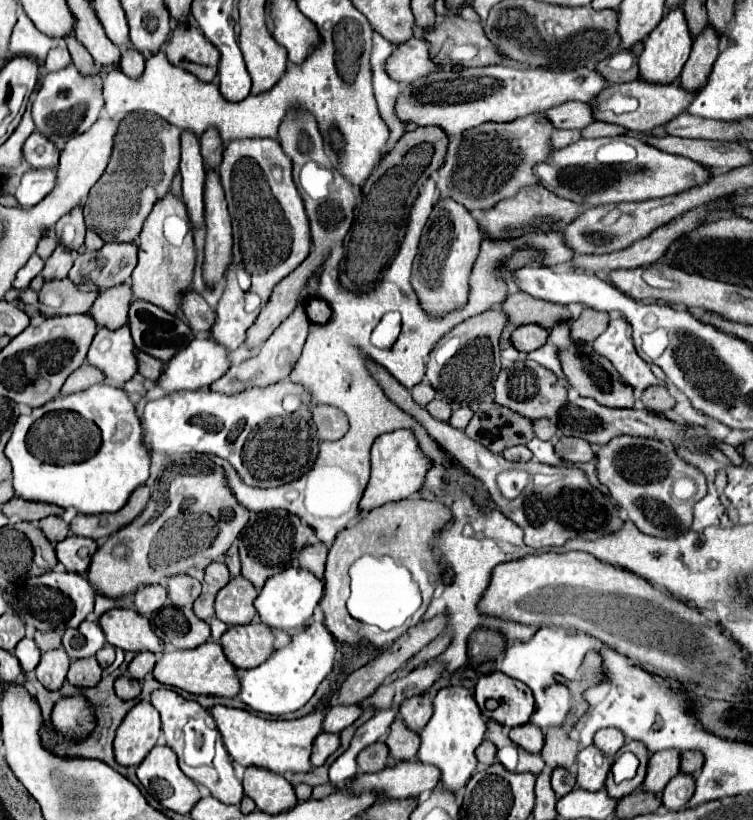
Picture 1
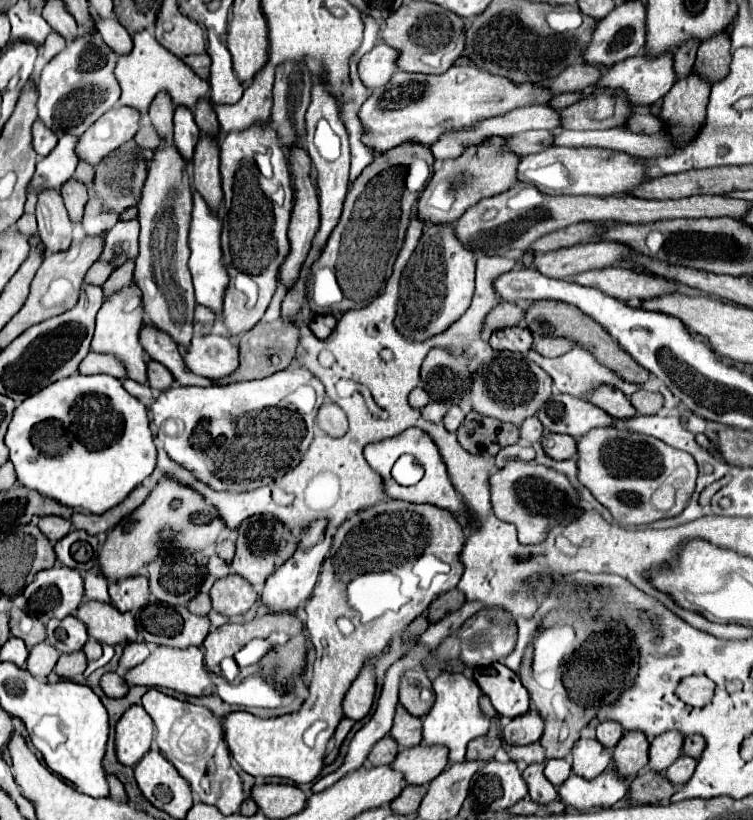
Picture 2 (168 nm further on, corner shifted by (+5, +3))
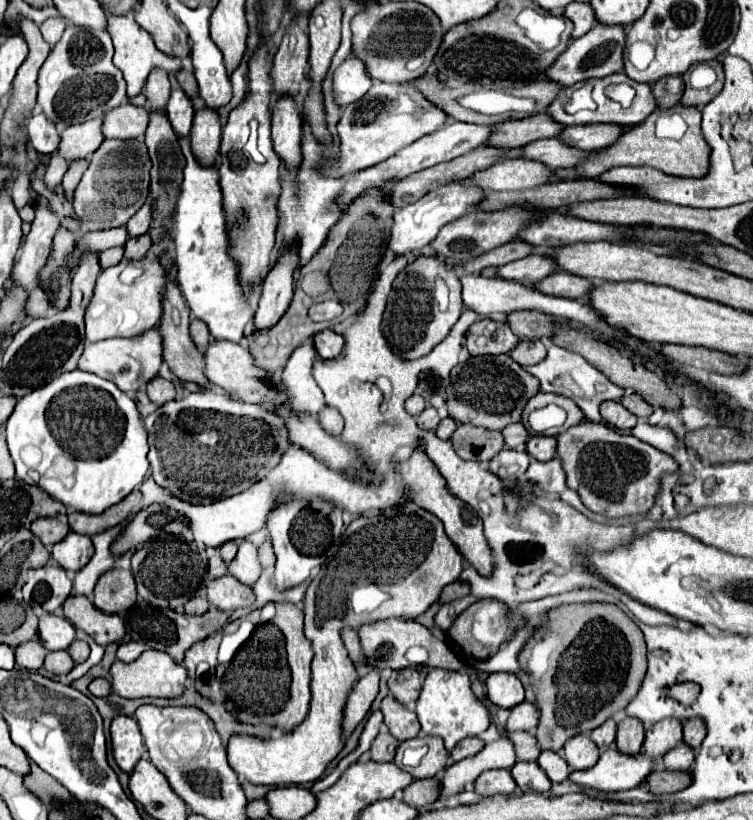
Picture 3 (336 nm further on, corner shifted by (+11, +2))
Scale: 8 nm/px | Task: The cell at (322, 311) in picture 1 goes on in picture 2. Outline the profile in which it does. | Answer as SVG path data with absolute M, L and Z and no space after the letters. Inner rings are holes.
M315 315L309 319L307 325L319 339L325 339L335 327L335 317L333 315Z

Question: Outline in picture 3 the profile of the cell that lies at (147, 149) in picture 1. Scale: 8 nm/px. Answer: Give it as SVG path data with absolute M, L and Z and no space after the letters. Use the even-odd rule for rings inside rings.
M153 68L153 74L149 74L145 84L145 98L147 98L145 108L149 108L149 112L165 110L169 92L171 92L169 74L163 68Z

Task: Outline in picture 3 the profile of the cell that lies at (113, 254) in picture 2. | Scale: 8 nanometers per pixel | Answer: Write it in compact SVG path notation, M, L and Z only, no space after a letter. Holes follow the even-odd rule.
M147 198L147 202L139 208L139 212L127 222L129 238L135 238L135 236L141 236L141 234L149 232L151 216L153 216L153 198Z

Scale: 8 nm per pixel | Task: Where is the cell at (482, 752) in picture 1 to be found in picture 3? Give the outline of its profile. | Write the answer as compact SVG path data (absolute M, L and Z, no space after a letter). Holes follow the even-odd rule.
M465 738L465 740L461 740L461 742L453 748L451 758L457 762L457 760L463 760L463 758L475 756L483 746L485 746L485 742L483 742L481 738Z

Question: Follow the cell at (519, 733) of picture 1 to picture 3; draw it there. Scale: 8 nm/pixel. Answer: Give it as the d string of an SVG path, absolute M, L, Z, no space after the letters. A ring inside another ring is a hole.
M521 702L511 710L511 716L507 720L507 732L515 730L533 730L539 722L539 710L533 702Z

